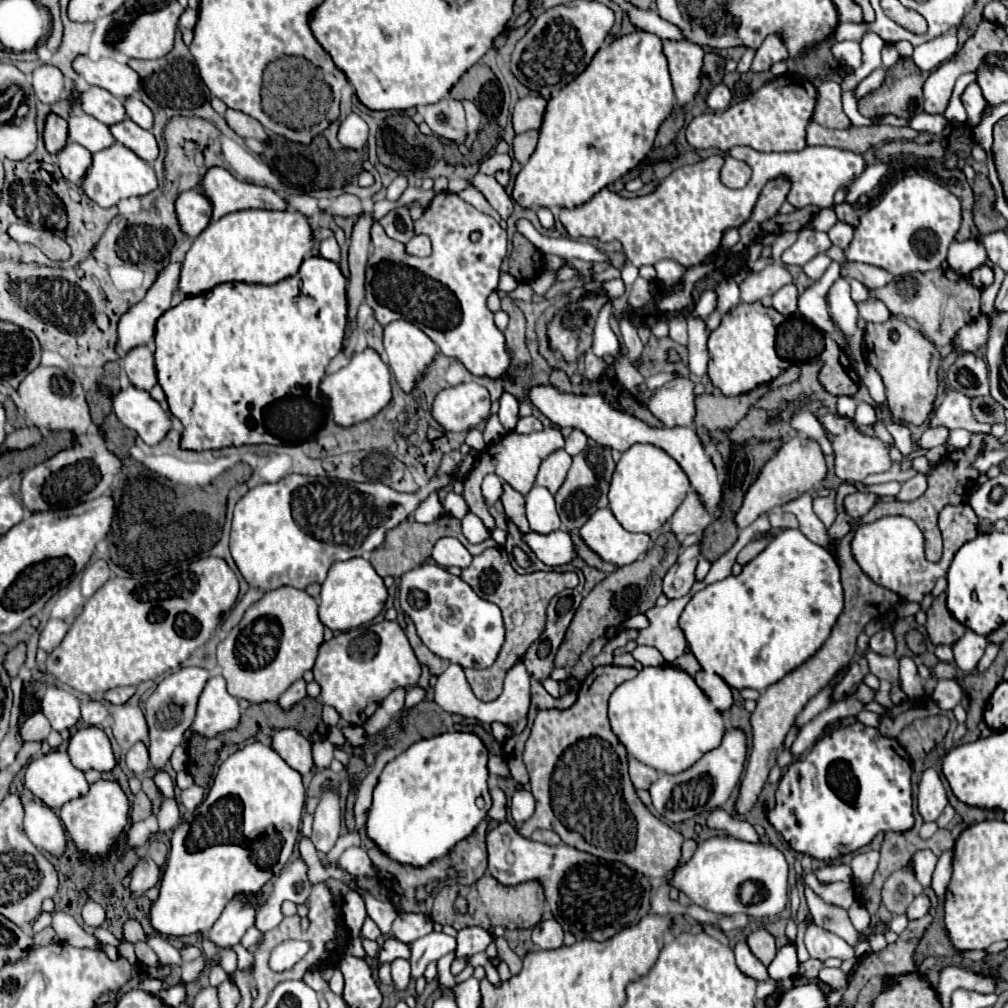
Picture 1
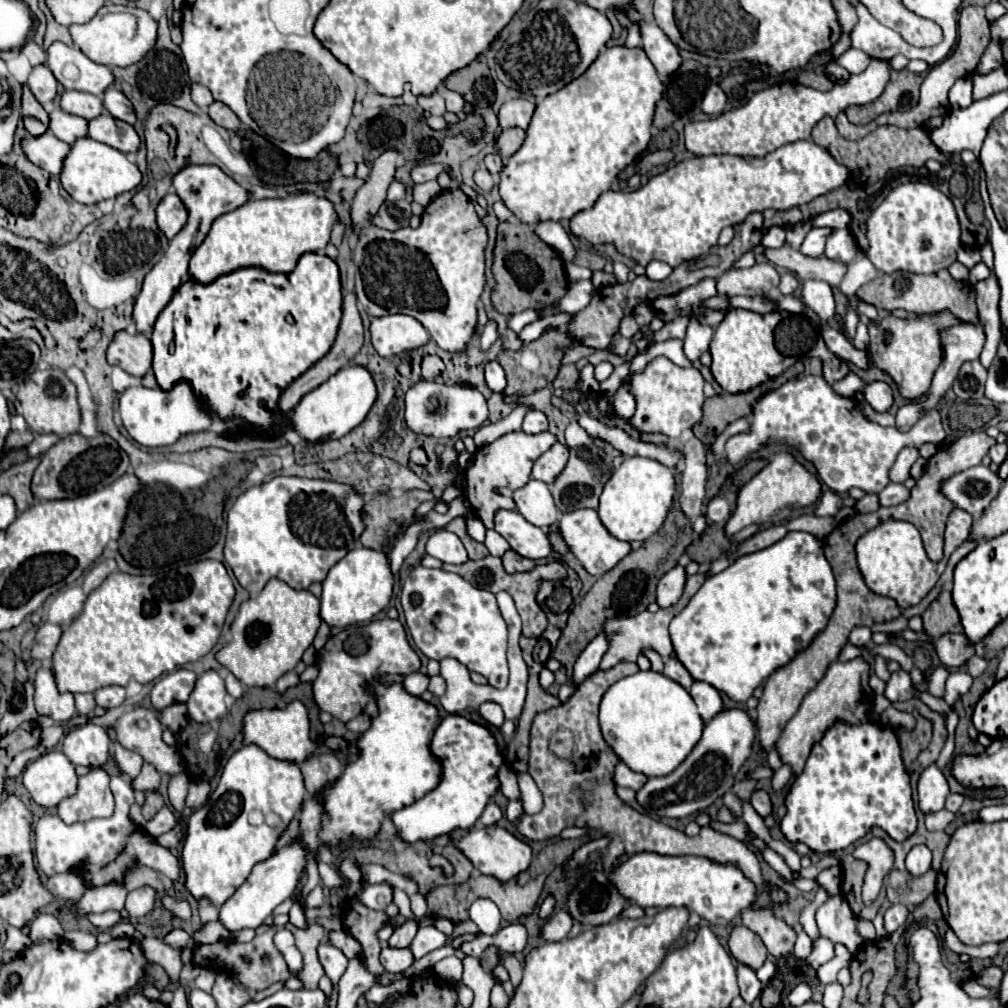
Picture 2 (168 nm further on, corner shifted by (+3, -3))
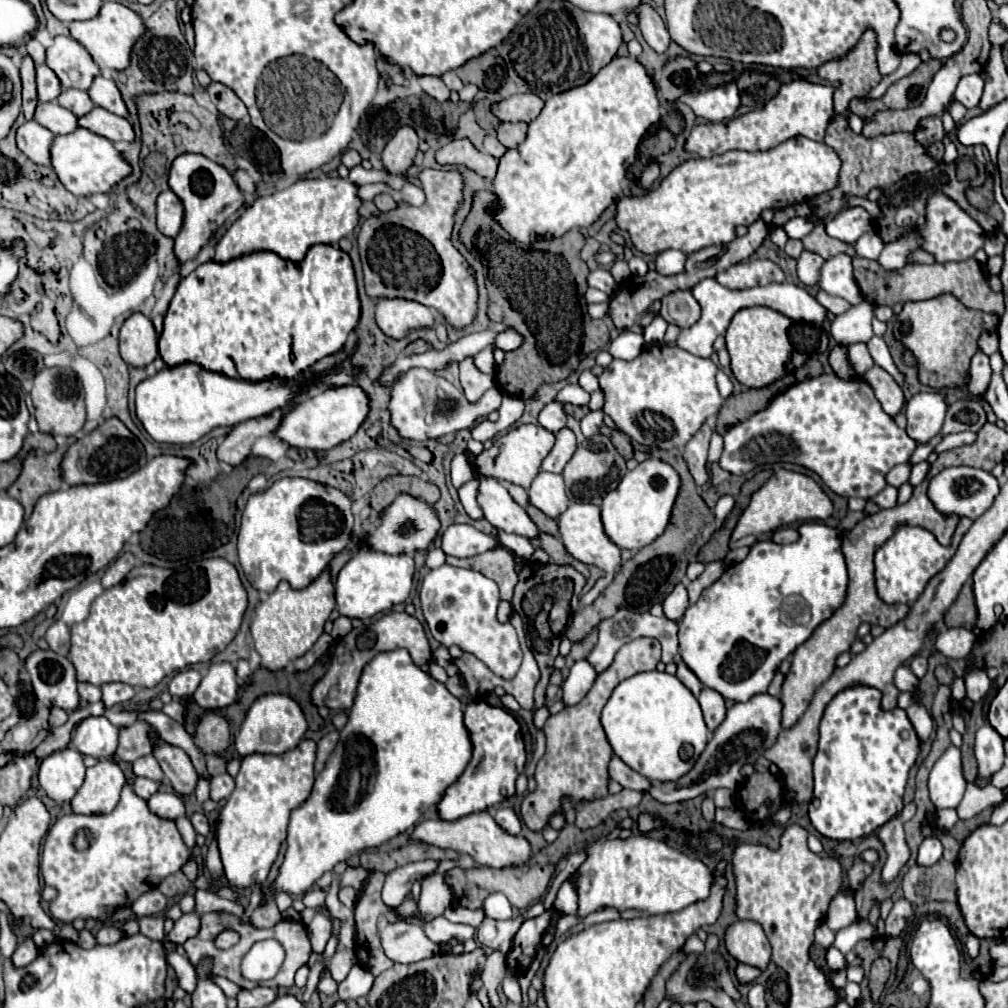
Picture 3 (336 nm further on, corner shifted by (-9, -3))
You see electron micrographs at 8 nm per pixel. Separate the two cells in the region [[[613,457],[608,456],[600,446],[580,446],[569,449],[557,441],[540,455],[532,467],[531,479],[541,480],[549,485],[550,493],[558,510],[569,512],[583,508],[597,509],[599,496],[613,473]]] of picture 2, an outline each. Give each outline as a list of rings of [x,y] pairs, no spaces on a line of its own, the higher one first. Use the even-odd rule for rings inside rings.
[[[557,441],[540,455],[532,467],[531,479],[551,485],[556,476],[564,470],[569,458],[569,447]]]
[[[594,443],[569,449],[569,458],[564,470],[549,485],[558,510],[563,513],[583,508],[597,509],[599,496],[602,495],[604,486],[613,473],[612,461],[613,457],[608,456],[600,446]]]

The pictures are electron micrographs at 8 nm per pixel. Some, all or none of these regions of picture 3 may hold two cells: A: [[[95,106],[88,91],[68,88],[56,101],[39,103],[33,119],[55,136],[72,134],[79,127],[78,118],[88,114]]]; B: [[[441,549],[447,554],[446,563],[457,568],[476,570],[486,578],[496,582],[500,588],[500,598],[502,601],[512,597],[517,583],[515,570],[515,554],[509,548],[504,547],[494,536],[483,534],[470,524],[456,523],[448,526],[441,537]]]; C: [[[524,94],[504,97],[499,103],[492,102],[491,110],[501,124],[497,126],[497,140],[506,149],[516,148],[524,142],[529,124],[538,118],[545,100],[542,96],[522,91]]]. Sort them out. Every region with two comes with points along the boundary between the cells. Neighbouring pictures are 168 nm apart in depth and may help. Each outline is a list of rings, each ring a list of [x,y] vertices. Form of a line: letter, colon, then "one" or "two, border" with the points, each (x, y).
A: two, border (55, 101), (64, 108), (71, 110), (78, 117)
B: two, border (501, 545), (470, 557), (447, 556)
C: two, border (501, 122), (524, 121), (528, 125)

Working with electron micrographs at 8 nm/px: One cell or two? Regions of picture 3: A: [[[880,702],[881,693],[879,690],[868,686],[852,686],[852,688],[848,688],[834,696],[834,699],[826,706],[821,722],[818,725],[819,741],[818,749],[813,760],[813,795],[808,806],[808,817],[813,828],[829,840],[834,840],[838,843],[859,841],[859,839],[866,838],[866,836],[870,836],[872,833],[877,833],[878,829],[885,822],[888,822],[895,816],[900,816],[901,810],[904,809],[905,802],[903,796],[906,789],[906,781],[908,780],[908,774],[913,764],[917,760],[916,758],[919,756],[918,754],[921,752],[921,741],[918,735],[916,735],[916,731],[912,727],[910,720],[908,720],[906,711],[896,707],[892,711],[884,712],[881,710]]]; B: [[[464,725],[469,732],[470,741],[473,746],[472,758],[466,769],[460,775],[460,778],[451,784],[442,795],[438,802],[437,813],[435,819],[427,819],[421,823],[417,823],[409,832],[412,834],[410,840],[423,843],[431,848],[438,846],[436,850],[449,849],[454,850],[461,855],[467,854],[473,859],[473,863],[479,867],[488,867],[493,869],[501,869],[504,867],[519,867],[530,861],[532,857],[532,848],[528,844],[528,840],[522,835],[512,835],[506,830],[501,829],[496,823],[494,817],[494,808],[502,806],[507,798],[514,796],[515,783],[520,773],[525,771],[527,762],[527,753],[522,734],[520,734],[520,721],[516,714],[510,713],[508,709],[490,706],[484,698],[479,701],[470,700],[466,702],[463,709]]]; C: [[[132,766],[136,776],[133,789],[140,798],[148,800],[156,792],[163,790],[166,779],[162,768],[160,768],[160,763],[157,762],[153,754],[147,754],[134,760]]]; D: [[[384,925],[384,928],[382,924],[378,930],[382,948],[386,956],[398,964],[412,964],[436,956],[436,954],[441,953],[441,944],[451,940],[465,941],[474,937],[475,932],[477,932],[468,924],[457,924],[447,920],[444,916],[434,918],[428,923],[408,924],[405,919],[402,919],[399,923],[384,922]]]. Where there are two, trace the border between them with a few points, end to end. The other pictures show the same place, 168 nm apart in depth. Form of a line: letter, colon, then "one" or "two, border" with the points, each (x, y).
A: one
B: two, border (491, 810), (468, 813), (451, 821), (437, 818)
C: two, border (136, 777), (150, 777), (164, 782)
D: two, border (423, 923), (423, 932), (440, 945)

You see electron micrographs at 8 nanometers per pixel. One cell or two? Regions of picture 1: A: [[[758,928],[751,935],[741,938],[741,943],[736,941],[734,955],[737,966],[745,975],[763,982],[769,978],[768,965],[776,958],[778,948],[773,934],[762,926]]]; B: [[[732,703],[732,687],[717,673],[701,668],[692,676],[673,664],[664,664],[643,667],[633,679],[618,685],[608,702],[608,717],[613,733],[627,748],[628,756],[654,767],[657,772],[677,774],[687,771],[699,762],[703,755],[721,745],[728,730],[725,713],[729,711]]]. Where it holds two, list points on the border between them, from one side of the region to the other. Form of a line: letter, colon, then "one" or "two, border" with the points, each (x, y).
A: two, border (744, 937), (750, 950), (767, 967)
B: two, border (694, 676), (694, 682), (702, 692), (718, 710), (724, 713)

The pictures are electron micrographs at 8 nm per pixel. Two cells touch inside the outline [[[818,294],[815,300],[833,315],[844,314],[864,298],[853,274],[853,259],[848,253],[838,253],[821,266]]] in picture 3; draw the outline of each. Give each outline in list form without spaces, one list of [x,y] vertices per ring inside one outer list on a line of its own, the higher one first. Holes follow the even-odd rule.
[[[838,253],[821,266],[819,289],[844,298],[851,306],[857,306],[864,298],[853,274],[853,259],[848,253]]]
[[[818,290],[818,294],[816,294],[815,300],[824,306],[827,312],[832,313],[833,315],[844,314],[851,307],[850,303],[844,300],[844,298],[840,298],[834,296],[832,294],[825,293],[825,290]]]

